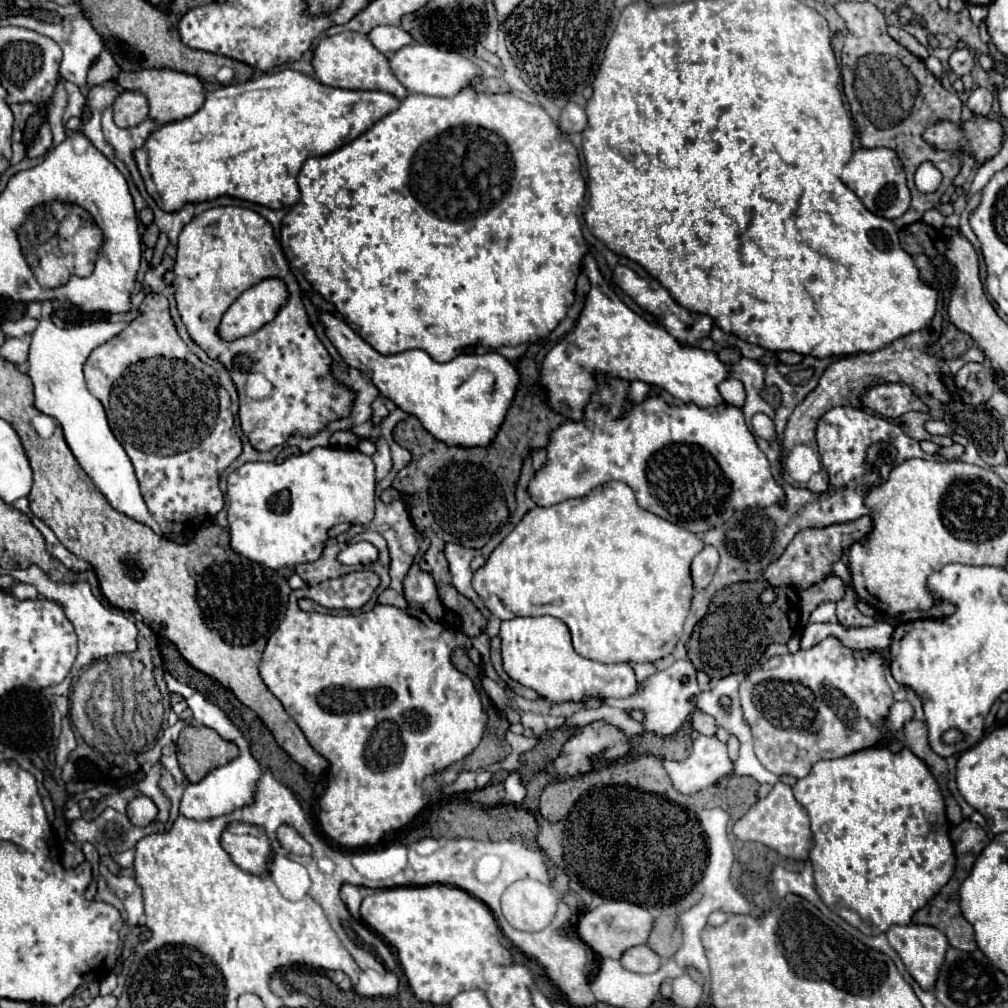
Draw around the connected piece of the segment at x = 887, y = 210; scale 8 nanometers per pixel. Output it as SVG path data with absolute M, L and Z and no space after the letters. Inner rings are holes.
M859 149L853 159L845 165L841 173L841 181L861 199L861 203L875 215L885 219L897 219L909 209L909 189L903 173L903 165L893 149Z

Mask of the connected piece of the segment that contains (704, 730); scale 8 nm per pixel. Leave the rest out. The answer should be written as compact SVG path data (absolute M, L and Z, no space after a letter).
M693 711L691 723L693 723L693 729L695 729L697 733L701 733L701 735L709 735L709 737L711 737L711 735L715 735L715 731L717 731L715 719L713 719L711 715L701 713L701 711Z

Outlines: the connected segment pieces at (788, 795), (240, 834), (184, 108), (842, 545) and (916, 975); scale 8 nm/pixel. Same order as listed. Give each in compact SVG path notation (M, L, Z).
M781 781L771 789L771 793L763 801L755 803L741 819L735 821L733 833L741 841L763 843L775 849L781 857L797 859L797 861L809 859L809 851L813 847L813 833L809 827L809 817L807 813L803 813L803 807L795 801L791 787Z
M231 822L221 837L221 843L223 843L223 849L235 861L235 865L245 873L265 875L269 871L273 849L261 827Z
M143 69L137 73L121 73L117 77L117 83L123 89L139 89L141 93L147 93L149 99L149 117L163 123L163 121L179 121L179 117L189 117L203 105L203 81L195 75L179 73L173 69Z
M865 515L857 521L851 521L847 525L831 525L827 529L803 529L795 535L791 545L787 545L785 553L779 557L779 561L773 561L765 569L765 579L771 583L771 587L779 585L793 585L797 589L809 589L815 583L825 581L833 571L833 563L837 563L853 543L863 543L865 537L873 529L873 519L871 515Z
M893 925L887 939L919 987L933 989L949 947L945 935L929 925Z

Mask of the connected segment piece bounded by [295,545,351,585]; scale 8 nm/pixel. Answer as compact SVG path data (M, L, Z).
M327 545L321 553L321 557L313 563L301 563L295 567L295 573L309 585L317 585L321 581L327 581L331 577L341 577L347 571L351 571L349 565L343 565L337 561L337 553L341 551L339 545Z

